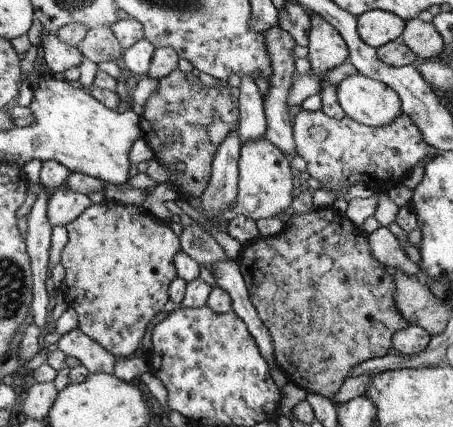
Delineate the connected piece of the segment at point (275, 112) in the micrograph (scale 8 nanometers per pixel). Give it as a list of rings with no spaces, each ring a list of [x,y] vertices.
[[[275,25],[263,33],[265,38],[265,52],[269,56],[271,62],[271,74],[268,78],[267,93],[262,96],[263,114],[265,115],[265,134],[271,144],[275,144],[277,148],[283,152],[288,158],[294,154],[294,142],[292,137],[292,111],[287,107],[287,94],[289,94],[289,86],[291,86],[291,75],[294,73],[295,59],[293,60],[292,51],[297,44],[293,38],[284,30]]]

